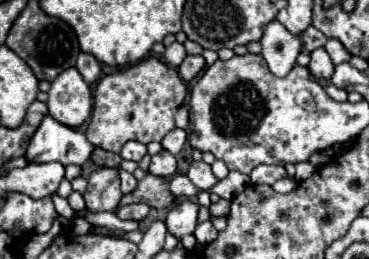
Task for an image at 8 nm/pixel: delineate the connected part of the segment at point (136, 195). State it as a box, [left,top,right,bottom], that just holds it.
[121,172,175,208]

